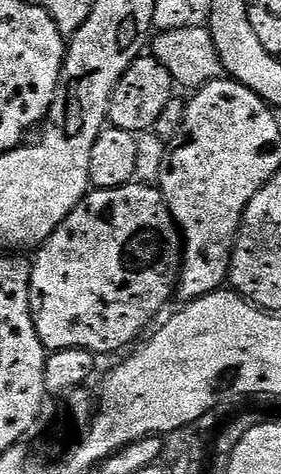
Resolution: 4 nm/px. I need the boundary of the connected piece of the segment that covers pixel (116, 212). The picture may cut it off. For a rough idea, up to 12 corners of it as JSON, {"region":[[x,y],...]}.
{"region":[[156,185],[94,189],[36,251],[46,351],[132,347],[183,243]]}

